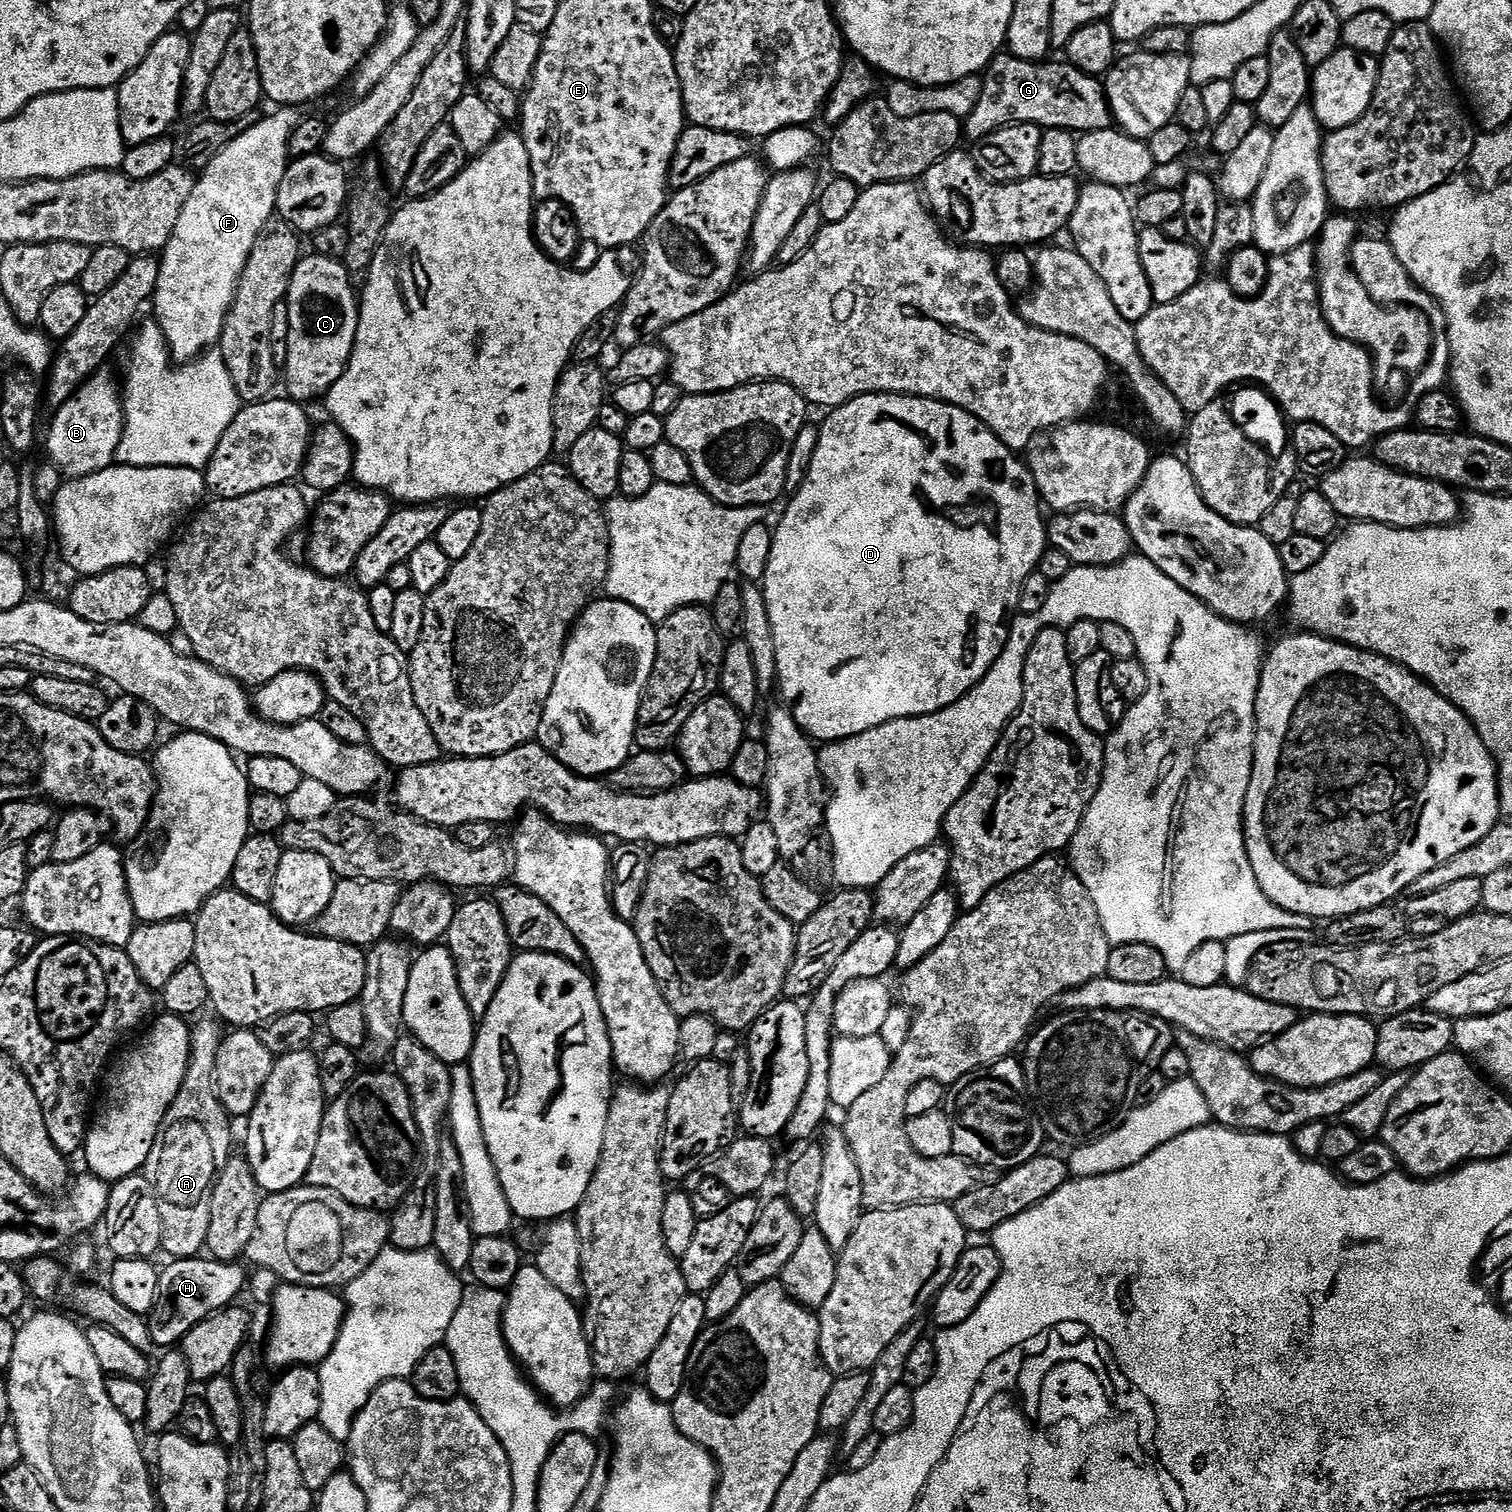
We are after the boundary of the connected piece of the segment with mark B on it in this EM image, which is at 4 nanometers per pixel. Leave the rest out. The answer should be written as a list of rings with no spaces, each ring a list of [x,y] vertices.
[[[105,366],[95,372],[62,407],[55,409],[56,417],[49,428],[47,425],[47,459],[59,466],[65,478],[80,480],[116,463],[116,451],[124,433],[124,402],[121,385],[110,369]]]

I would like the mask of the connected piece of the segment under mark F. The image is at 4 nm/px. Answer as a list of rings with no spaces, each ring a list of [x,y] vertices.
[[[281,107],[273,116],[265,115],[257,124],[250,126],[250,130],[238,134],[230,146],[221,150],[218,158],[202,169],[194,186],[194,194],[190,194],[186,206],[182,206],[182,218],[178,218],[178,226],[174,226],[174,234],[159,257],[160,273],[154,297],[154,323],[162,330],[173,361],[194,360],[205,350],[219,345],[224,323],[250,258],[250,250],[254,250],[258,234],[262,234],[276,212],[278,186],[282,186],[282,174],[286,174],[290,163],[288,143],[298,123],[296,112],[295,107]]]

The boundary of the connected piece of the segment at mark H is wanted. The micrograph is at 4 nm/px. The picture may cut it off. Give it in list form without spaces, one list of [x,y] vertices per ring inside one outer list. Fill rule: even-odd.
[[[211,1258],[173,1259],[171,1263],[172,1265],[168,1269],[160,1272],[156,1301],[146,1317],[150,1326],[150,1338],[154,1338],[156,1348],[160,1350],[168,1350],[179,1345],[180,1341],[186,1338],[186,1334],[190,1334],[190,1330],[194,1330],[194,1326],[198,1326],[198,1322],[202,1322],[207,1316],[218,1310],[235,1305],[237,1303],[236,1295],[240,1291],[243,1293],[246,1288],[246,1272],[244,1276],[243,1270],[239,1268],[241,1266],[239,1263]]]

